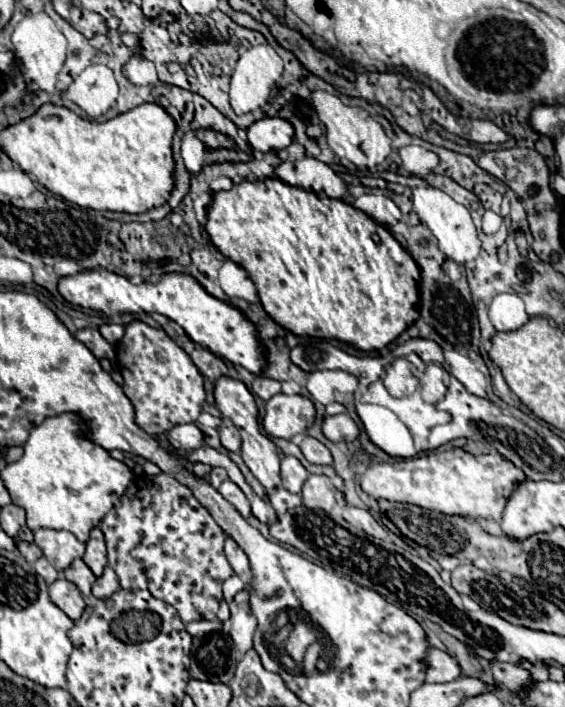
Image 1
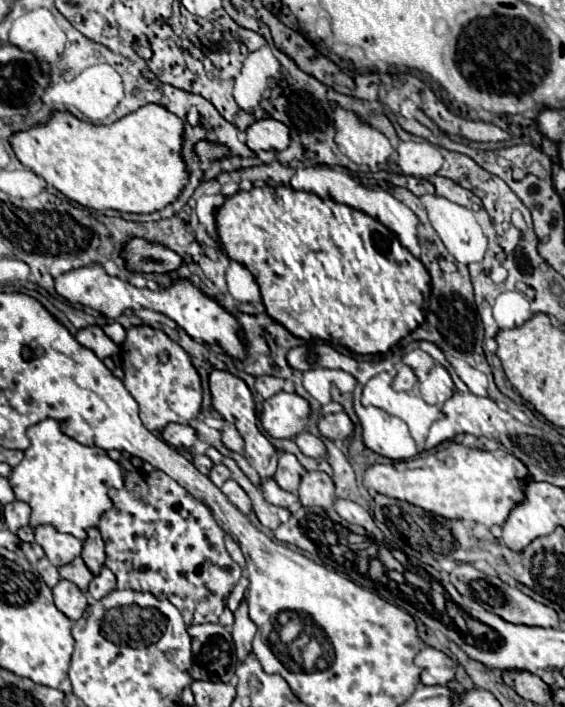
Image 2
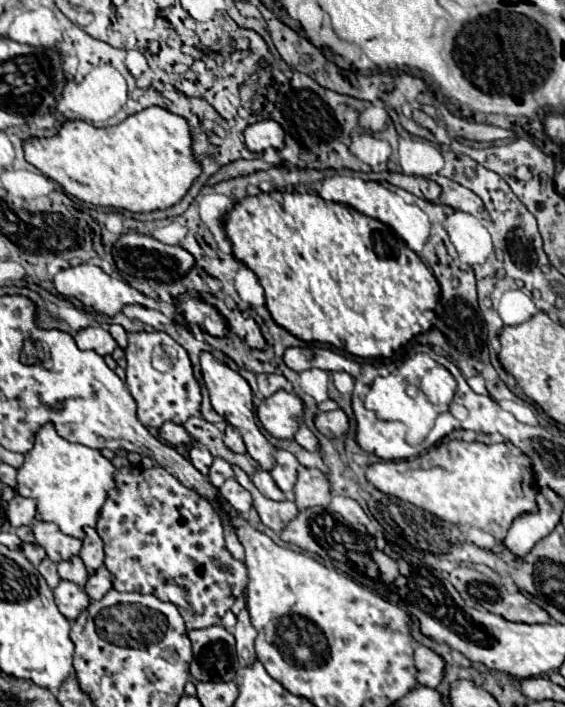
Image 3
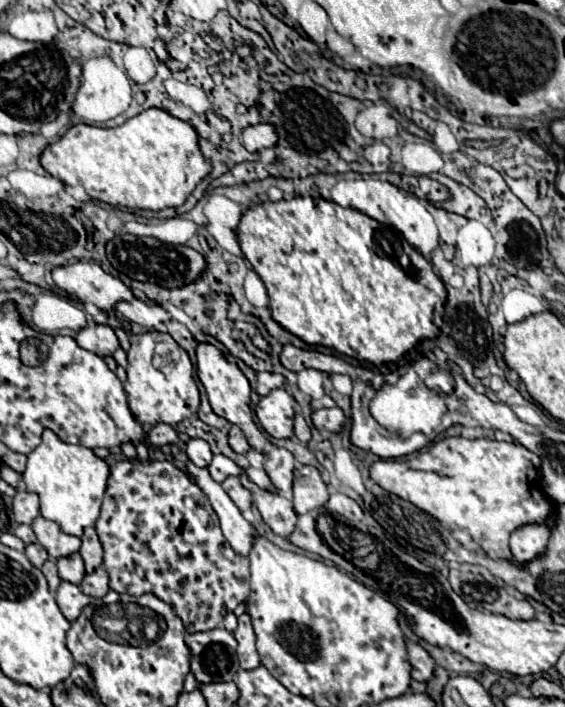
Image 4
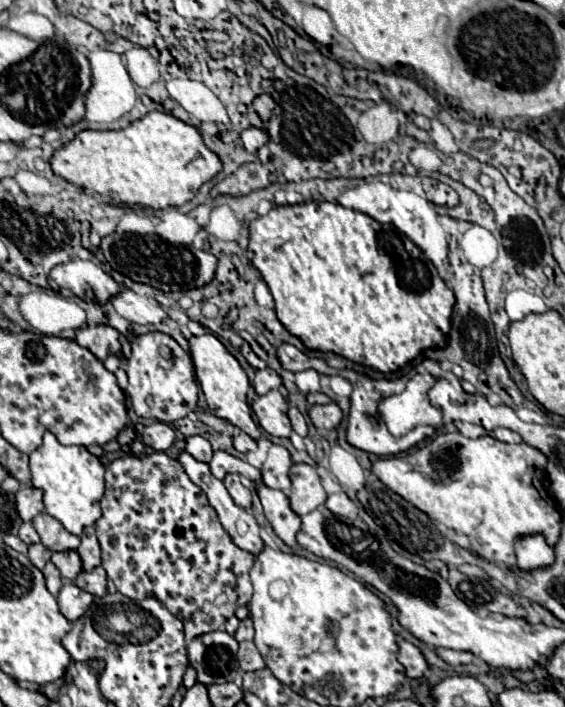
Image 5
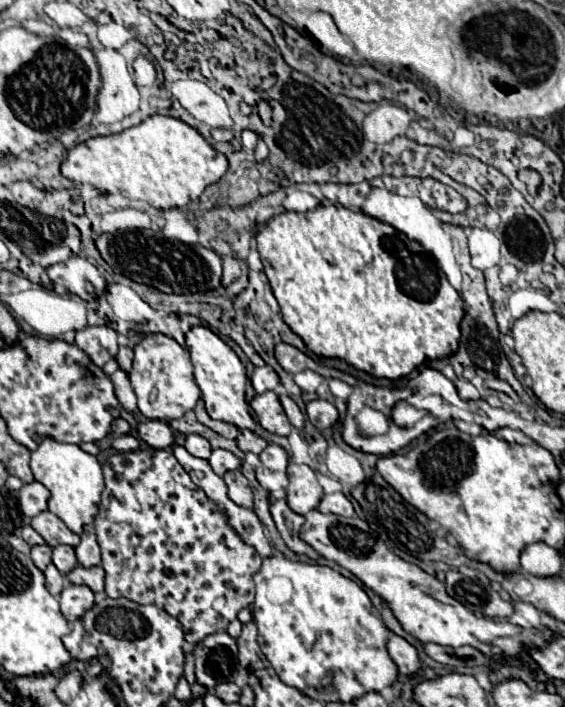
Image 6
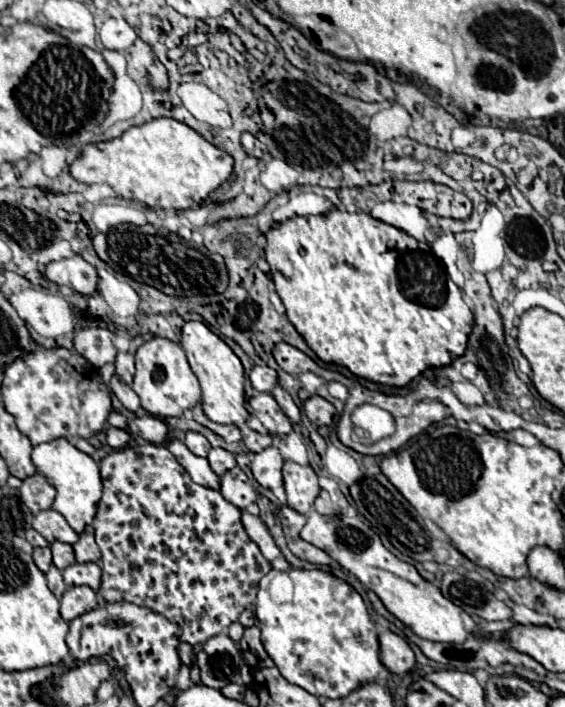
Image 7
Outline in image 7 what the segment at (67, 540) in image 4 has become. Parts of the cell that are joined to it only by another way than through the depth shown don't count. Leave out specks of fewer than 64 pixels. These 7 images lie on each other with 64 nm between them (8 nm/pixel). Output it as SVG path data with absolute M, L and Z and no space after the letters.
M42 510L34 516L32 528L38 530L48 542L68 542L74 544L78 540L78 534L70 528L70 524L64 520L64 516L56 510Z

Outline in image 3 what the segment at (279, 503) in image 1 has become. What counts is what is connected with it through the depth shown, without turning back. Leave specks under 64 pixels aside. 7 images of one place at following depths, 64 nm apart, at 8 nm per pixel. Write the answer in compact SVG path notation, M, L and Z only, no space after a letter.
M256 470L256 474L252 476L252 482L256 484L256 488L258 488L264 496L268 496L268 498L272 498L272 500L286 500L286 496L280 492L280 488L274 484L274 480L272 480L272 476L270 476L268 472Z

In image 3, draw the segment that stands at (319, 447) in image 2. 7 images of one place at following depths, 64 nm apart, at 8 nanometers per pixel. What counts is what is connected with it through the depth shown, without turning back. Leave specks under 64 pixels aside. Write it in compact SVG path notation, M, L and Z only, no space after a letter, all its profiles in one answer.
M300 424L300 428L298 428L298 432L296 432L296 442L300 444L300 446L304 446L306 450L310 450L310 452L316 452L318 450L318 440L316 440L316 436L308 430L308 426L306 424Z

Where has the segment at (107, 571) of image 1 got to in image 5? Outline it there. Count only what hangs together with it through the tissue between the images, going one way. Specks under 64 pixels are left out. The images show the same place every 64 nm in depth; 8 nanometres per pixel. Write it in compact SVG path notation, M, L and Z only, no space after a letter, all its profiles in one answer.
M102 566L94 568L92 572L80 572L80 576L76 576L74 584L94 596L104 596L106 594L106 572Z

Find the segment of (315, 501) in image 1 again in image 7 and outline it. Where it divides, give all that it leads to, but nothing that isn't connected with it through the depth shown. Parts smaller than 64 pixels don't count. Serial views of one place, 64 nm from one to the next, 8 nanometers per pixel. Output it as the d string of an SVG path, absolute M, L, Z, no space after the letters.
M286 462L282 468L282 474L284 474L288 506L300 514L306 514L312 508L320 492L316 472L312 470L312 466L300 466L296 462Z

